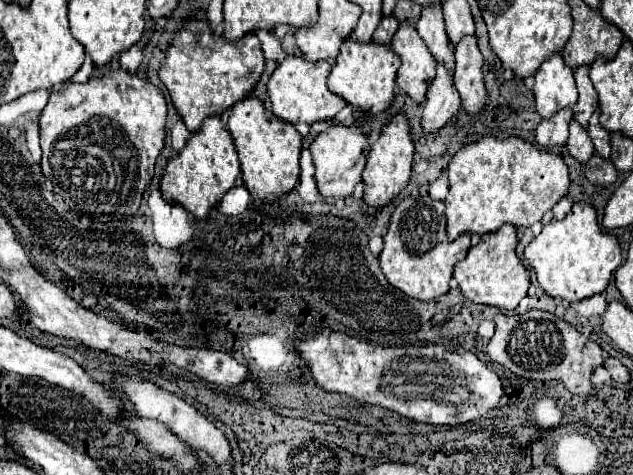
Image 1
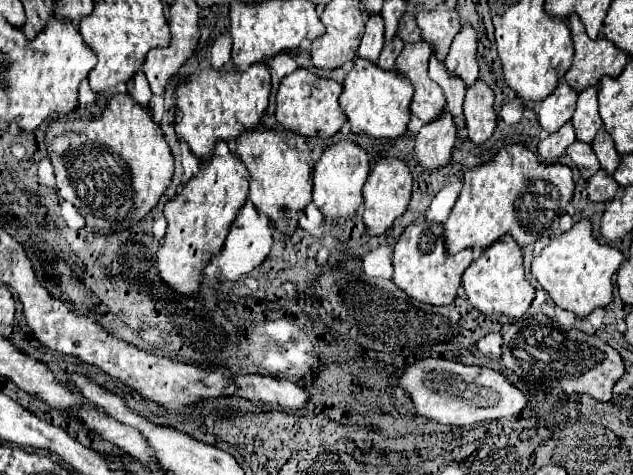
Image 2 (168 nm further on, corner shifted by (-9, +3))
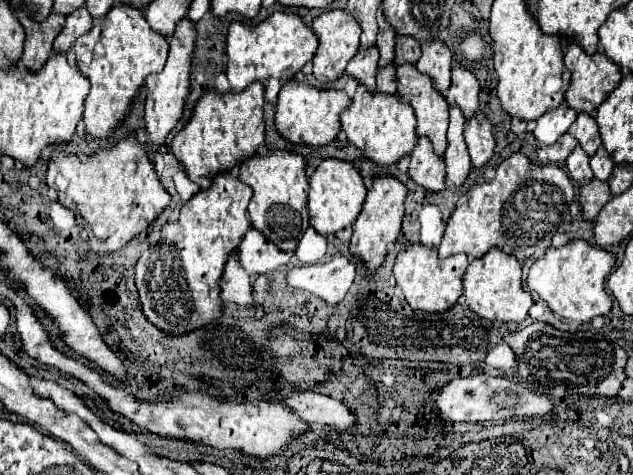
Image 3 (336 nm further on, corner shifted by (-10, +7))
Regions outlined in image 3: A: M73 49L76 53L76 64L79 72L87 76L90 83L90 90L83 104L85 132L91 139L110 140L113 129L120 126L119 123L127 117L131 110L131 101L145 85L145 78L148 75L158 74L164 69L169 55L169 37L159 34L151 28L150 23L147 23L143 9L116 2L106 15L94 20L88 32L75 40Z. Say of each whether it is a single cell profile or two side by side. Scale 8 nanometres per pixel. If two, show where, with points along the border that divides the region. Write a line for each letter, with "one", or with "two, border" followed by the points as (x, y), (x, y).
A: one

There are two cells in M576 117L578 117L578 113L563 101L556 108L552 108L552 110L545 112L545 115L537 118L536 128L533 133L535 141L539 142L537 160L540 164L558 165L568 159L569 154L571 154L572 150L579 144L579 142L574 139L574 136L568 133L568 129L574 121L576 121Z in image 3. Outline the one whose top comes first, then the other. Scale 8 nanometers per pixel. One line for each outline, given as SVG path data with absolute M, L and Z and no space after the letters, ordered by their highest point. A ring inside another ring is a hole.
M561 102L556 108L552 108L545 115L537 118L536 128L534 130L535 141L539 145L550 145L558 141L563 135L568 133L568 129L576 121L578 113L570 106Z
M569 133L563 135L554 144L539 145L537 150L537 160L540 164L559 164L568 159L569 154L579 144L574 136Z

